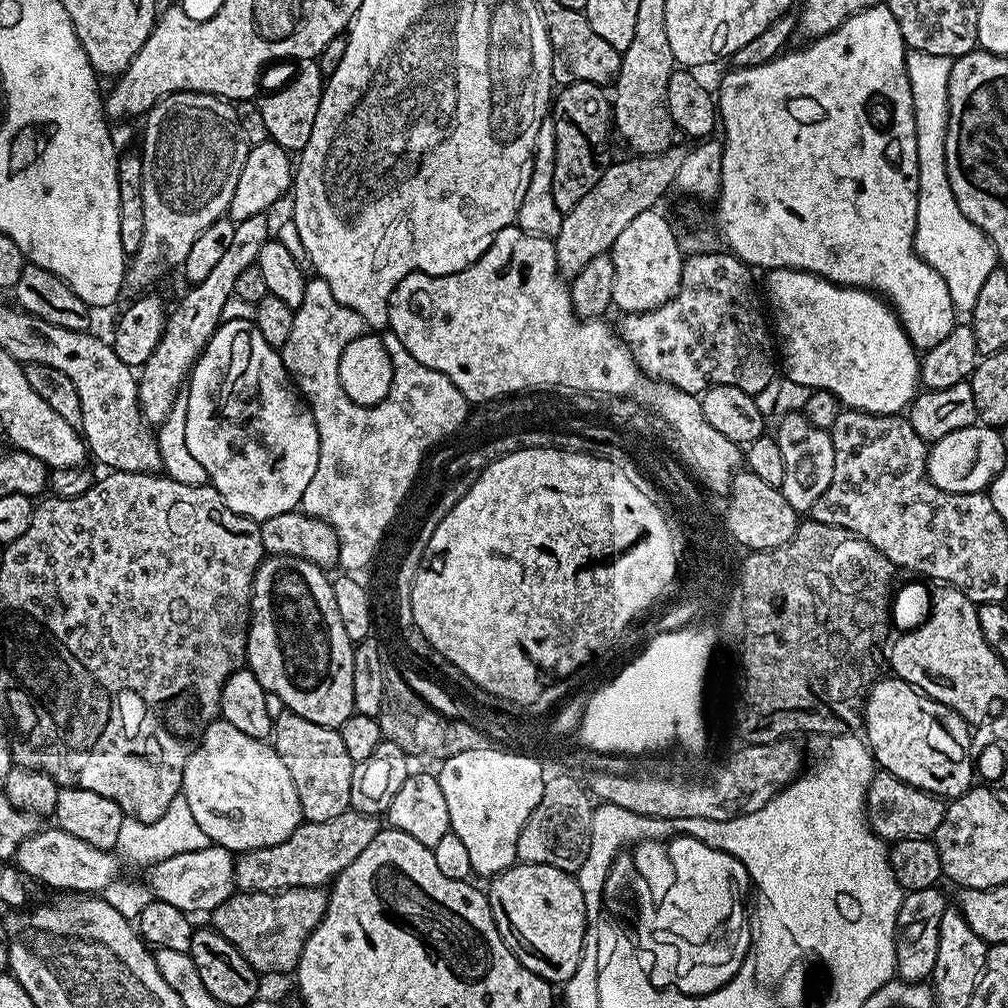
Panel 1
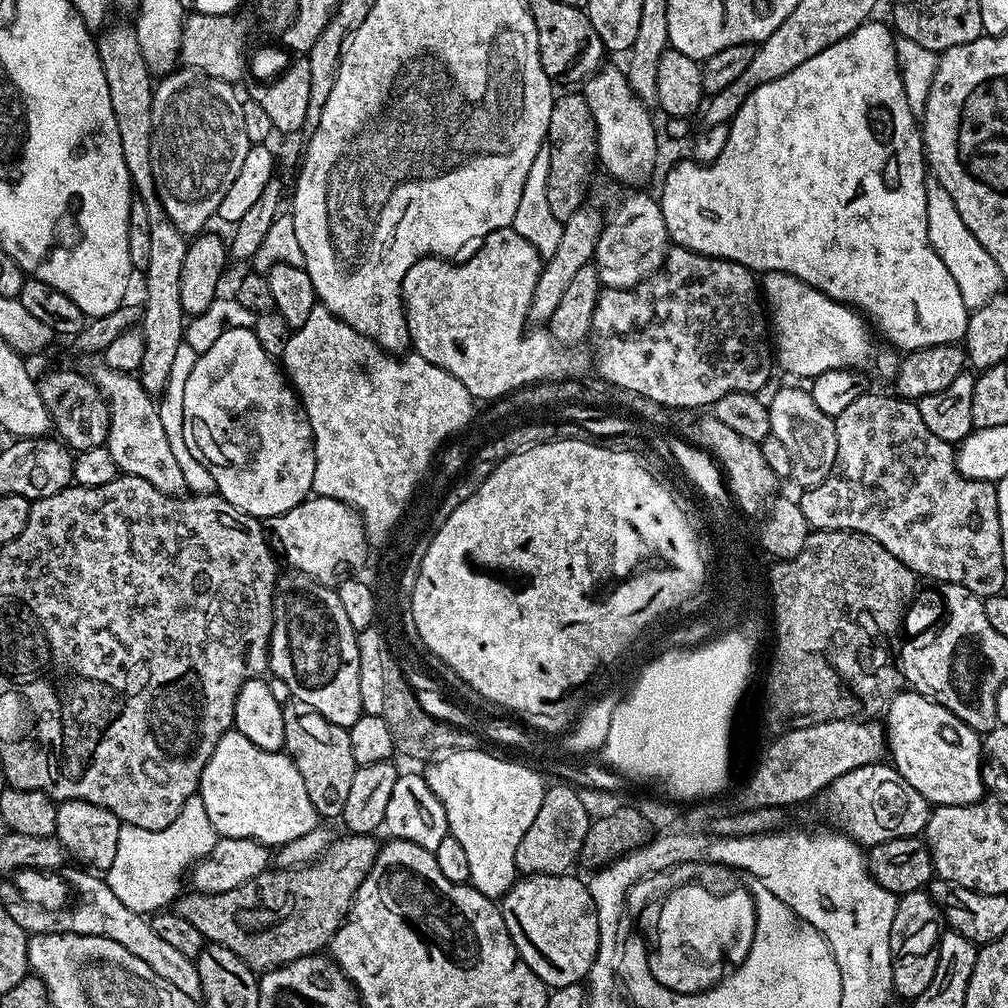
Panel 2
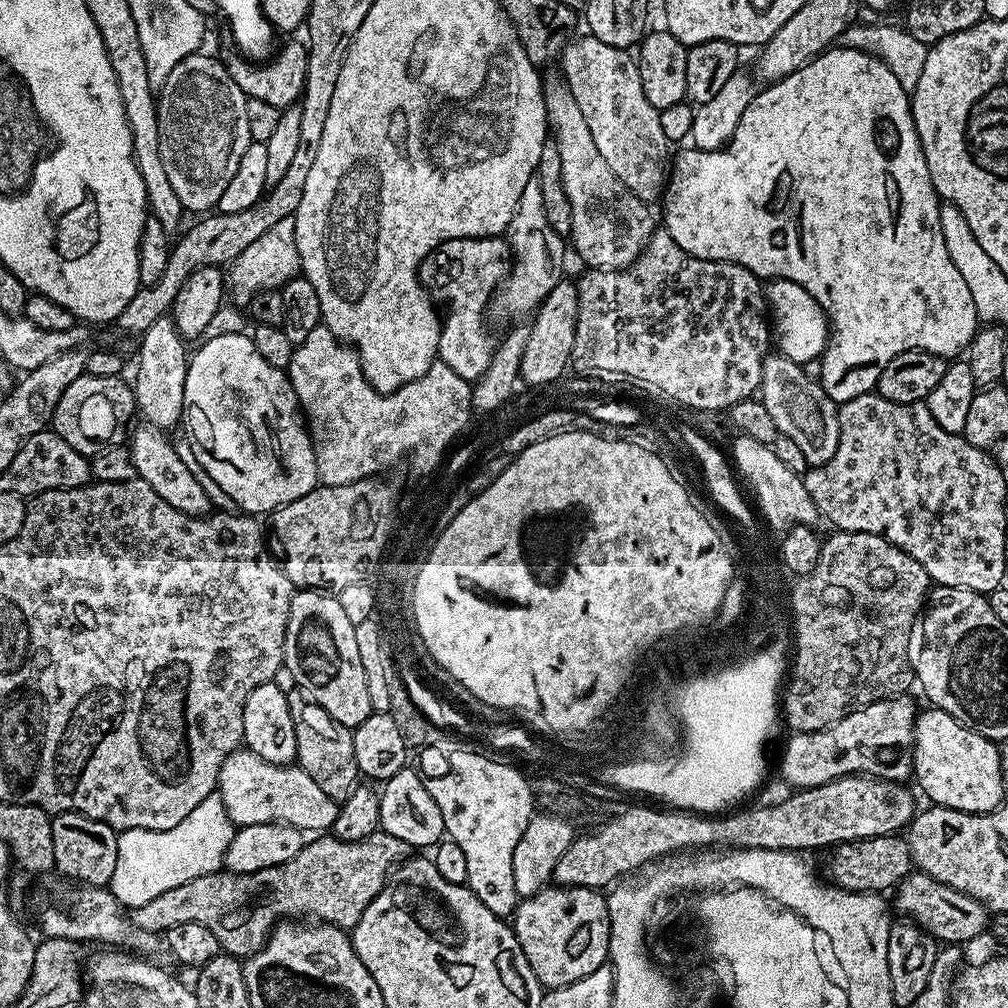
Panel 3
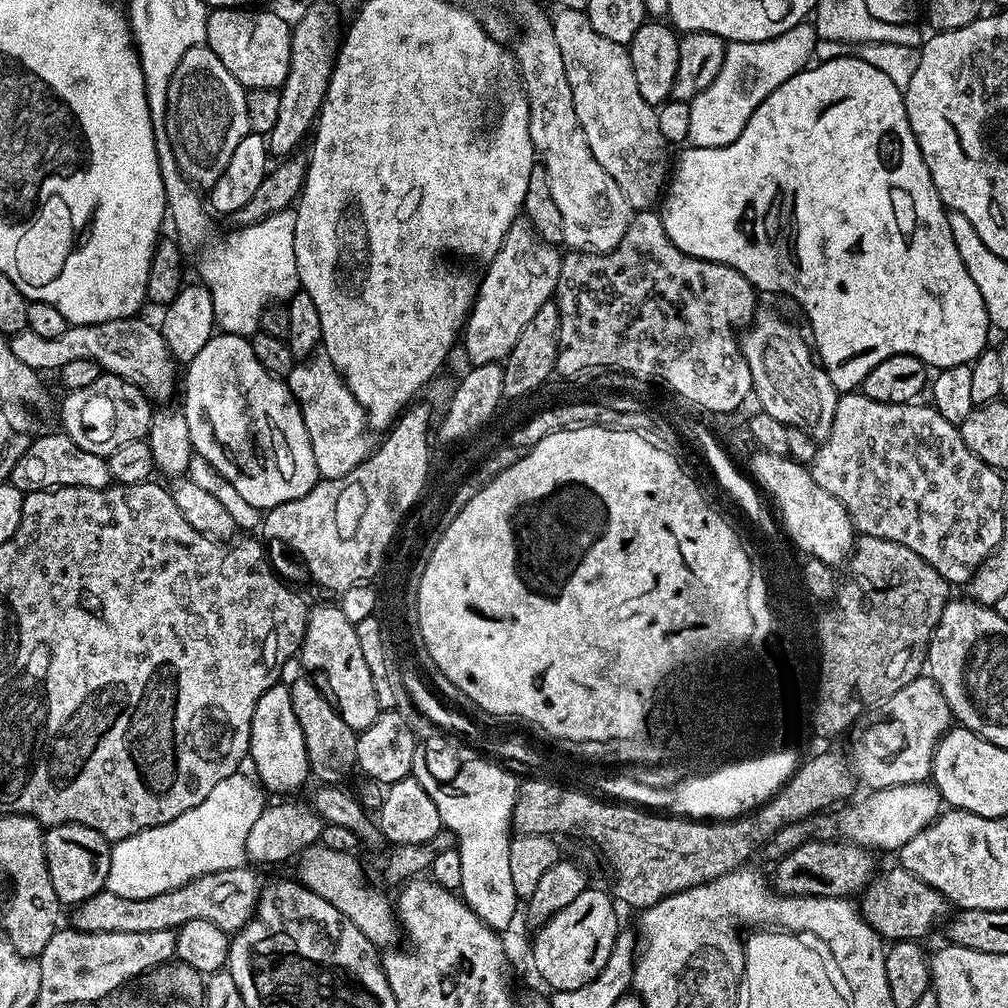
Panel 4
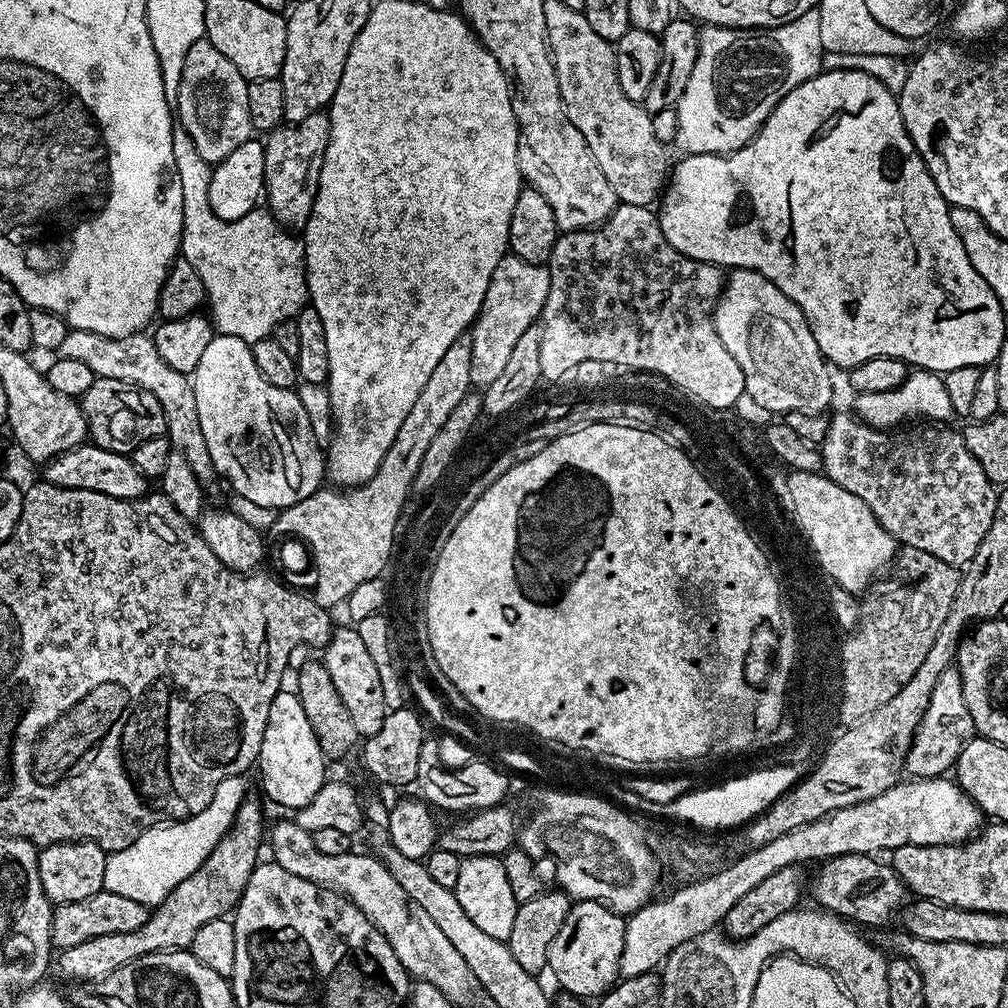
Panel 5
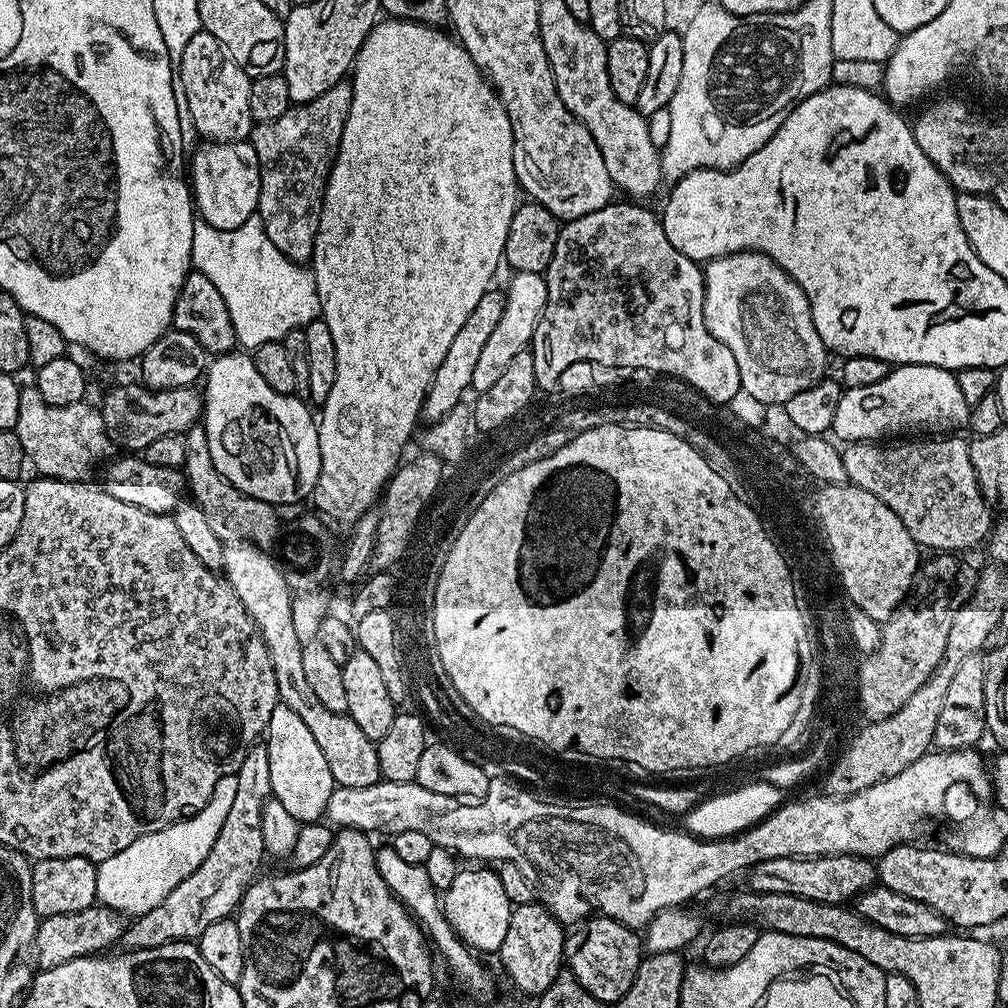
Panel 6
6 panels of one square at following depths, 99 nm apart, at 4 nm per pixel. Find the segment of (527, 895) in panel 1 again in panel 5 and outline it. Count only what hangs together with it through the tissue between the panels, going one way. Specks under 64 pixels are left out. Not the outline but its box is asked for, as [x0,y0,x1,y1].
[548,900,625,998]

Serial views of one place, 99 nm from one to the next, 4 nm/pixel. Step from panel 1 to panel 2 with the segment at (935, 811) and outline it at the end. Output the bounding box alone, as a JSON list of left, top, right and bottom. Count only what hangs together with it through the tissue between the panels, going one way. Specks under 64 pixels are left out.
[823,762,928,846]

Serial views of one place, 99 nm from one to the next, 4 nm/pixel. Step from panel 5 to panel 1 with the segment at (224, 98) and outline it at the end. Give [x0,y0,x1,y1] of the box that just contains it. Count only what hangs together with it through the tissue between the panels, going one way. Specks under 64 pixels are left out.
[126,94,250,294]

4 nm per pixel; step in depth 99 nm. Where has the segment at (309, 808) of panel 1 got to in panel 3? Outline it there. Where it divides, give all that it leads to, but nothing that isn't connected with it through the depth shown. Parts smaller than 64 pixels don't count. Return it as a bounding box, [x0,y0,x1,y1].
[287,688,358,802]

